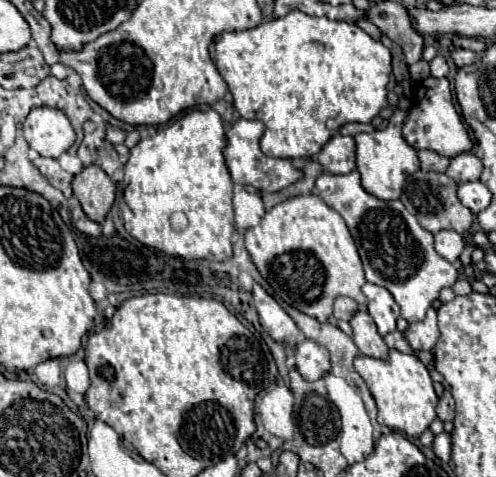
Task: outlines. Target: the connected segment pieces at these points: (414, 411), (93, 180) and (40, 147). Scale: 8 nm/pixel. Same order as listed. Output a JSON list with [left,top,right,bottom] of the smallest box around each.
[[355,348,437,436],[73,164,115,222],[23,108,77,158]]

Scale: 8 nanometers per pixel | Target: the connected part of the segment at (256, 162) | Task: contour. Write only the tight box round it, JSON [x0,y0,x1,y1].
[223,118,301,192]

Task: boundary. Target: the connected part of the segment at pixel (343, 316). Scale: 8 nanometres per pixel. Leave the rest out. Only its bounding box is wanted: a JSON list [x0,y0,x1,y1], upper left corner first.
[333,296,357,320]

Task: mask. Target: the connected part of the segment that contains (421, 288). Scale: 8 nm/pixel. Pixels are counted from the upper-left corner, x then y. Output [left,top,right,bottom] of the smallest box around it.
[315,170,459,324]

